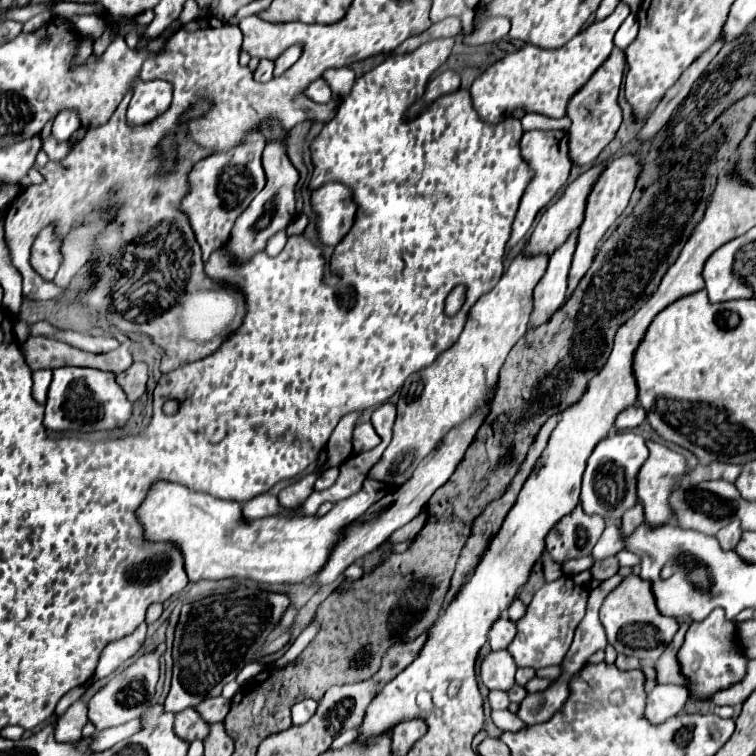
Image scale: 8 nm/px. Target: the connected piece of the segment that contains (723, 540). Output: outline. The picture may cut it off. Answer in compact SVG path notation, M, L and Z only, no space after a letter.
M730 521L730 525L722 527L722 529L716 533L716 539L720 541L720 547L722 547L724 551L728 551L728 549L734 549L734 547L736 547L736 543L740 541L740 535L742 535L742 529L740 529L738 521Z

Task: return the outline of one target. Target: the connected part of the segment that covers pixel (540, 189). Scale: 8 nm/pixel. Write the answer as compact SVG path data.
M531 130L526 131L519 143L520 153L522 159L530 165L534 177L530 179L530 185L526 185L526 193L522 195L516 216L514 218L514 225L512 225L512 235L506 243L506 253L512 251L512 247L528 233L528 229L532 227L536 215L540 209L546 207L554 195L558 193L558 189L564 186L568 175L570 175L570 155L568 155L568 135L567 132L561 130Z

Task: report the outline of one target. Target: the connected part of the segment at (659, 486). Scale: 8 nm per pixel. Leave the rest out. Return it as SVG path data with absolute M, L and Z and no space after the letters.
M646 441L646 447L650 455L638 473L638 499L642 499L646 521L650 525L662 525L672 519L668 497L676 483L674 475L682 477L688 467L682 455L656 441Z

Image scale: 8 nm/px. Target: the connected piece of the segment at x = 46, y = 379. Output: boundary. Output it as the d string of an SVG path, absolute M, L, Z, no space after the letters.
M38 370L32 373L32 379L34 379L34 387L32 387L32 397L44 405L46 403L46 393L52 380L52 370Z

